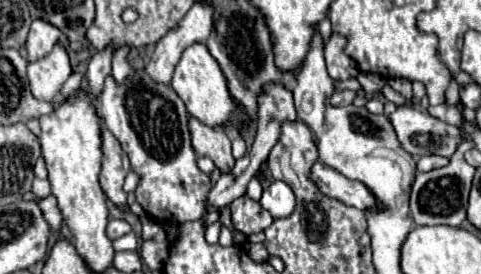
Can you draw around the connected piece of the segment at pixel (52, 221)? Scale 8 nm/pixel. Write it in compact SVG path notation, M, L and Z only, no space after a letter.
M48 196L46 200L36 200L42 208L42 214L46 218L46 222L50 224L52 232L60 232L60 226L62 226L62 214L58 210L58 204L54 200L54 196Z

